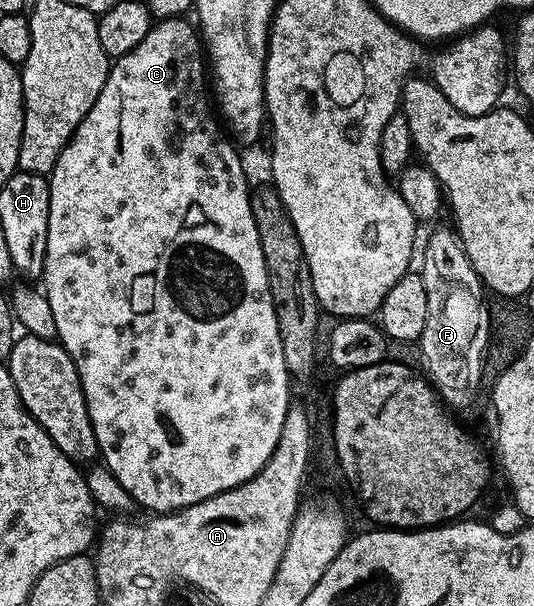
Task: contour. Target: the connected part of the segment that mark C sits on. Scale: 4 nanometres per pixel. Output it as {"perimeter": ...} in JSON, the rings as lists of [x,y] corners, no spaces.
{"perimeter":[[[180,16],[156,21],[137,48],[110,63],[101,96],[97,96],[93,108],[89,108],[85,120],[81,120],[75,129],[75,134],[49,175],[51,195],[41,279],[41,290],[53,310],[57,341],[65,348],[65,352],[69,352],[83,385],[85,404],[97,436],[102,465],[111,470],[113,476],[117,476],[121,488],[129,492],[135,503],[144,506],[147,509],[144,511],[156,514],[184,510],[186,506],[209,500],[209,496],[237,488],[261,472],[261,468],[273,456],[273,448],[277,448],[287,407],[292,401],[293,382],[288,375],[281,348],[265,256],[261,252],[261,240],[257,236],[257,224],[251,211],[247,174],[243,171],[243,162],[234,150],[236,147],[232,139],[221,129],[213,113],[209,101],[209,82],[205,77],[205,47],[198,29],[192,23],[190,26],[187,20]]]}

